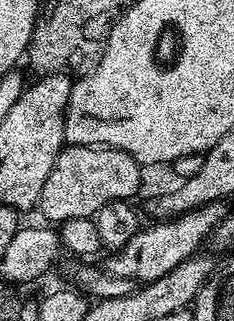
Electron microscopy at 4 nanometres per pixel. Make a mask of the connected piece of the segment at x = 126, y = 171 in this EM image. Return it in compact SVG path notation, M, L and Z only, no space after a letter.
M66 144L55 159L55 167L51 167L51 175L47 175L47 183L43 183L39 210L49 223L92 218L113 201L132 199L141 189L141 173L136 159L118 149Z

